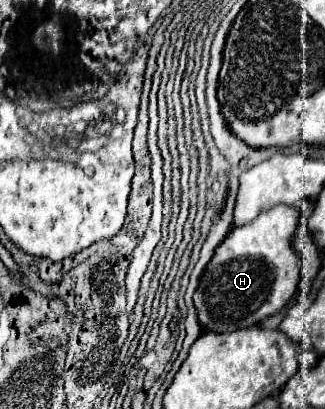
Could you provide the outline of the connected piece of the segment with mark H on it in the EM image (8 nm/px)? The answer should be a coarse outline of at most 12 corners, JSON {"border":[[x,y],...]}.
{"border":[[302,213],[234,227],[200,277],[206,331],[284,309],[302,279]]}

